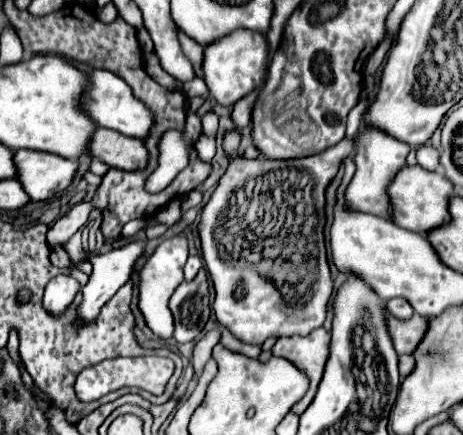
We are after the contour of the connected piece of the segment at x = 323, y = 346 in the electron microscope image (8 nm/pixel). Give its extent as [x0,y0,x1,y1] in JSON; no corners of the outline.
[272,327,330,415]

